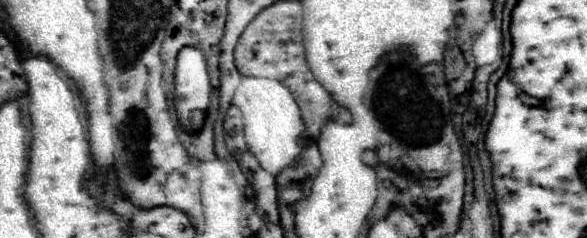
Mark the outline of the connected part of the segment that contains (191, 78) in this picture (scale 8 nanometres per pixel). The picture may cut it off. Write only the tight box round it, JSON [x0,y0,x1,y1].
[174,47,212,133]

